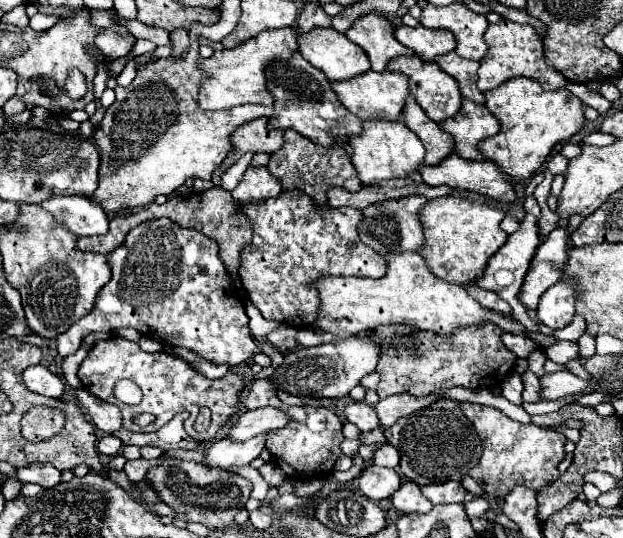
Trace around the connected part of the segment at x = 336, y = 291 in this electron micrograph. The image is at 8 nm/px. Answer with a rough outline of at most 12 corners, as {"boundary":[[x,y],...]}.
{"boundary":[[418,252],[378,280],[318,280],[310,328],[340,338],[410,324],[446,338],[492,320],[542,348],[552,336],[482,308]]}

